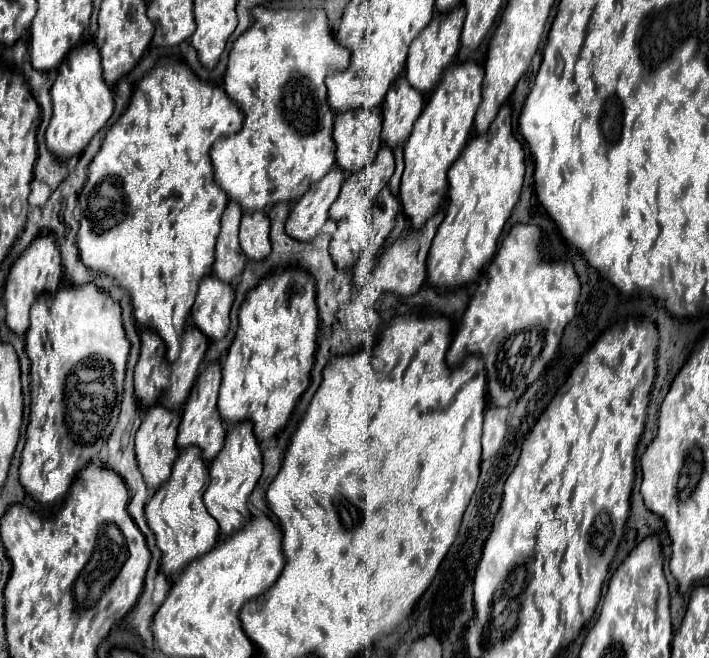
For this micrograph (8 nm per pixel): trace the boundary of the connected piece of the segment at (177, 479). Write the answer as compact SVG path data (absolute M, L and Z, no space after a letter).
M188 446L180 452L172 476L154 492L146 506L146 520L156 534L156 544L162 550L162 572L168 578L182 574L192 560L208 554L218 542L218 524L204 508L204 488L208 488L208 464L200 458L196 446Z

